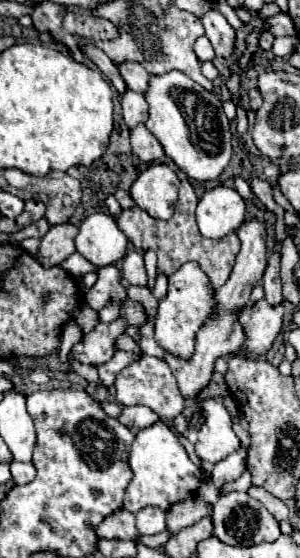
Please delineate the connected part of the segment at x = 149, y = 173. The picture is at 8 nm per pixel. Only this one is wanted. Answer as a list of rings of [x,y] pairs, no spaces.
[[[166,164],[148,166],[132,184],[130,194],[138,208],[150,216],[168,220],[174,212],[180,180]]]

